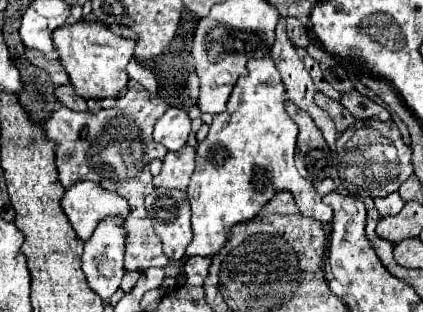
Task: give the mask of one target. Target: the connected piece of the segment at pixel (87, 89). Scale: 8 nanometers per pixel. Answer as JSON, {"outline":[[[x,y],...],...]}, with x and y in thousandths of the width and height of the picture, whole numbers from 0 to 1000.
{"outline":[[[177,71],[177,77],[149,77],[125,103],[125,141],[139,167],[139,199],[154,218],[154,231],[168,250],[168,269],[177,282],[177,301],[210,321],[210,314],[277,314],[300,263],[300,205],[314,186],[319,128],[291,122],[267,109],[248,77],[239,71]]]}

